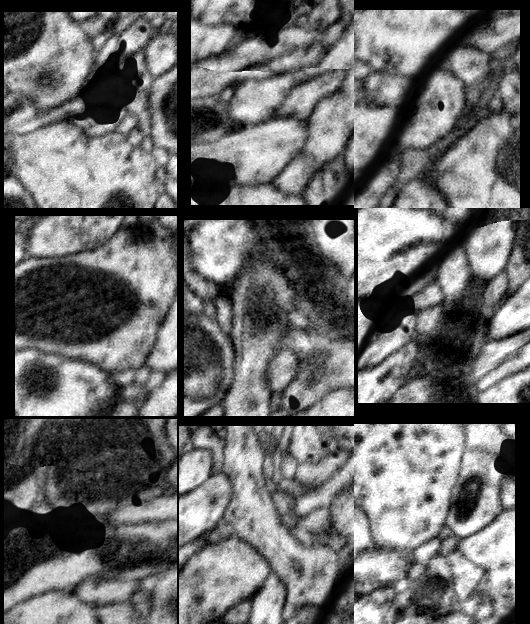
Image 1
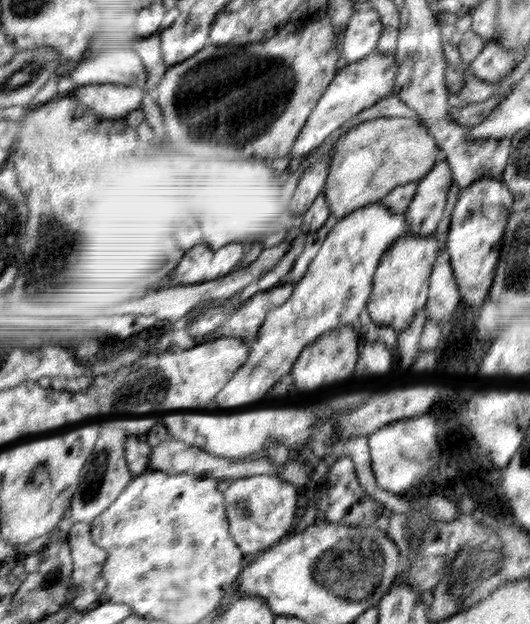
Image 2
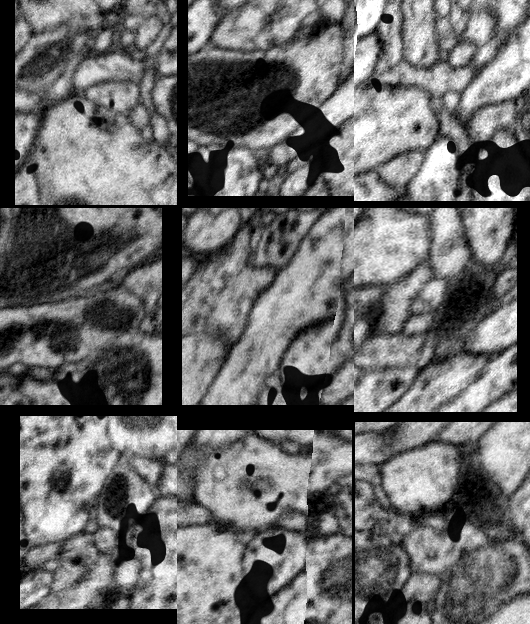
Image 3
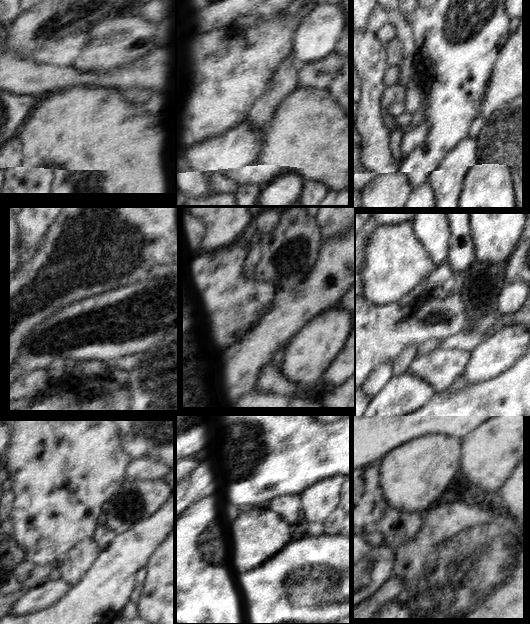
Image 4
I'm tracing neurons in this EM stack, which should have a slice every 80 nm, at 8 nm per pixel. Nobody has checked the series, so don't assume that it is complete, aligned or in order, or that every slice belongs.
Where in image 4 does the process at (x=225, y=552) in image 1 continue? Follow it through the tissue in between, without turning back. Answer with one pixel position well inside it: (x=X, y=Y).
(x=313, y=145)

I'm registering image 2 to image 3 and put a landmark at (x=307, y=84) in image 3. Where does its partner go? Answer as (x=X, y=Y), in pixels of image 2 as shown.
(x=298, y=83)

